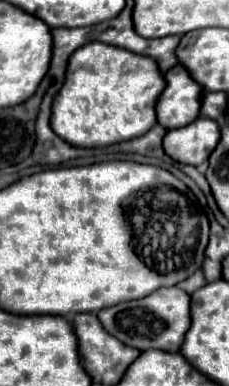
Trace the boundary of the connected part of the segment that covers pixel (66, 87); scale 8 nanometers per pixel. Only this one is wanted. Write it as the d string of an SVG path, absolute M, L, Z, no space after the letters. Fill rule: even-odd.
M105 43L83 45L69 59L67 79L53 101L51 127L75 147L107 147L141 137L157 123L155 107L163 89L165 77L155 59Z

